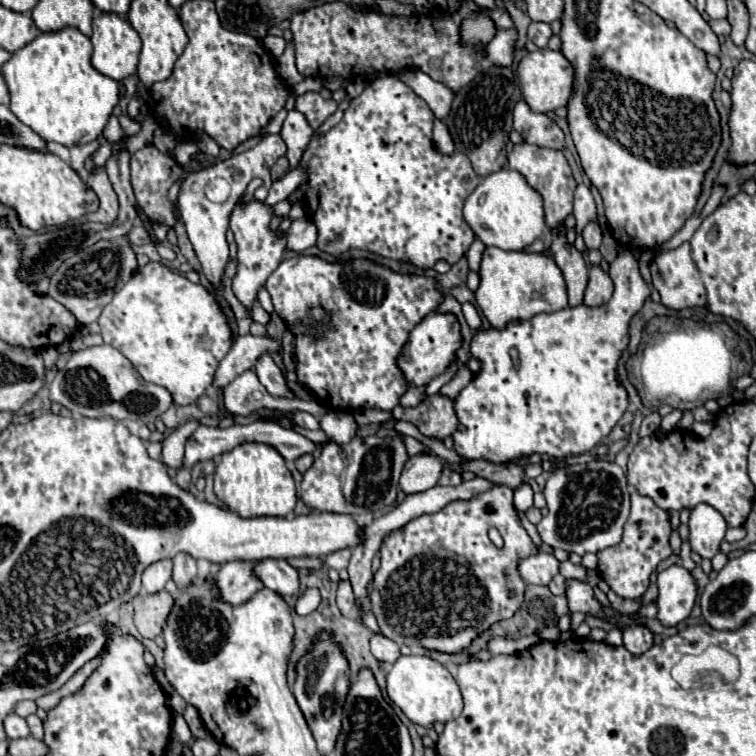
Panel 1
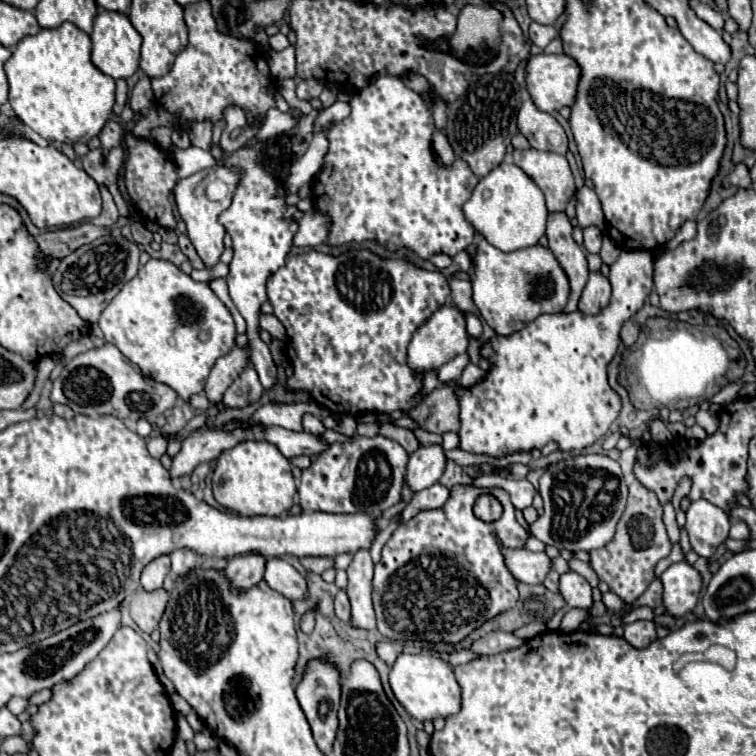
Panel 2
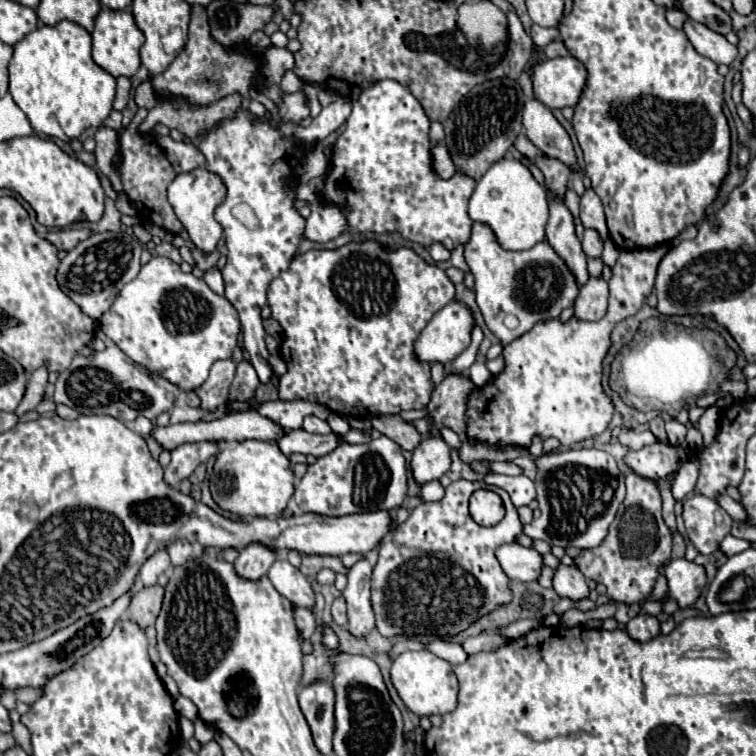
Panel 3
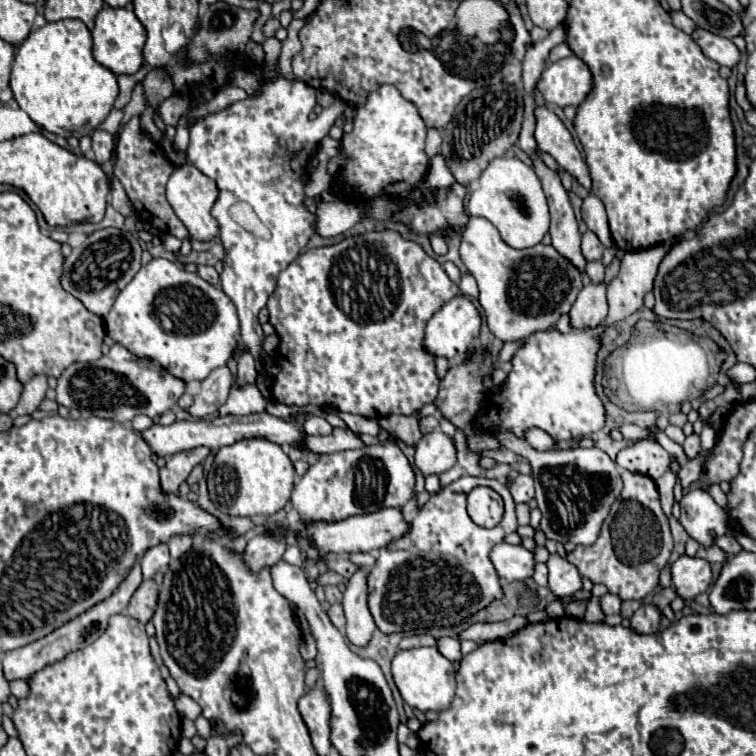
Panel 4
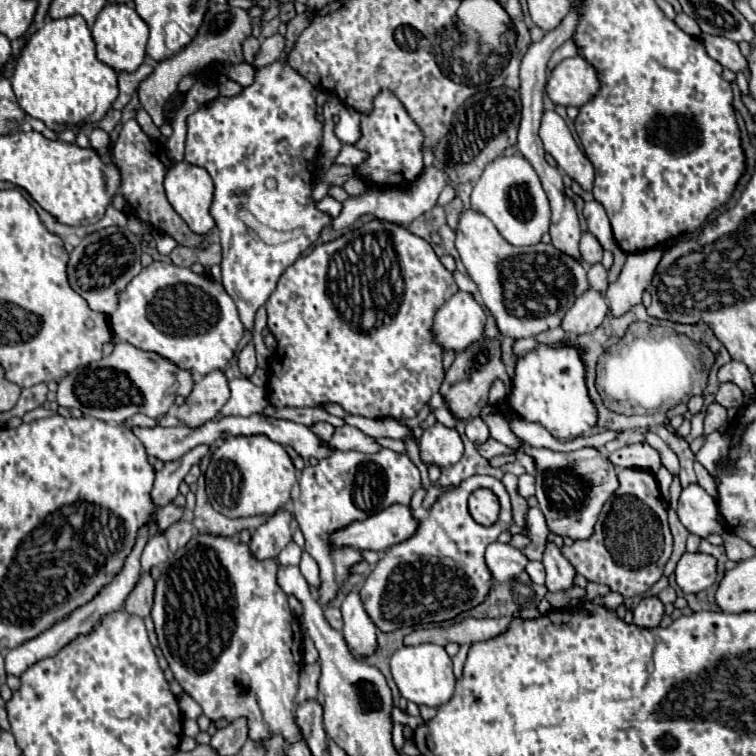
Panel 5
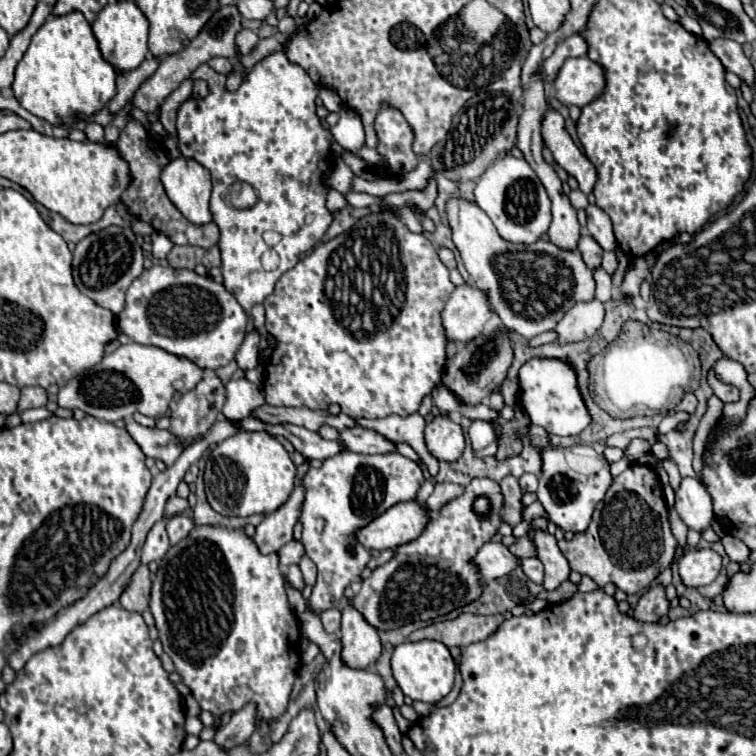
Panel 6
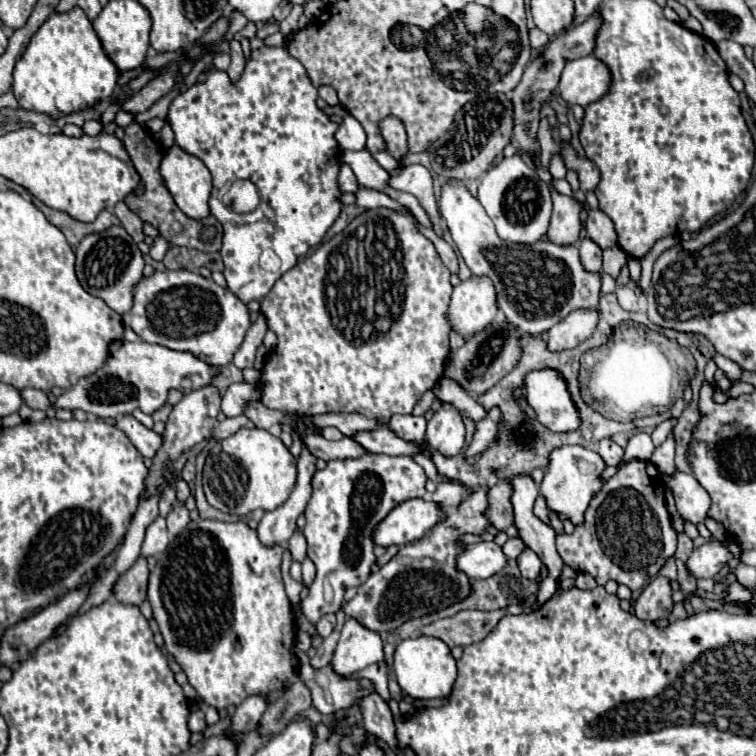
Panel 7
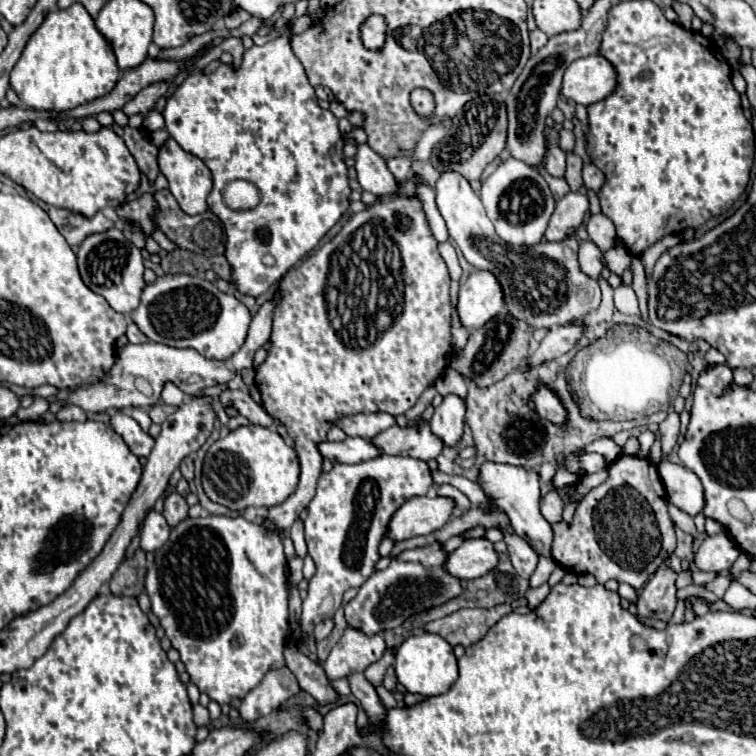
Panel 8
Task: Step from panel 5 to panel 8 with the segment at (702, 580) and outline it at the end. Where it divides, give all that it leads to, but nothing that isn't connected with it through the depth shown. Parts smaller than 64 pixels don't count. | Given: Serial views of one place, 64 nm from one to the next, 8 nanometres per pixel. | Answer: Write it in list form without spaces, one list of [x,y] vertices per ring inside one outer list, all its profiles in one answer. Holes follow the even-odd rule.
[[[722,530],[716,536],[706,536],[696,552],[696,564],[704,572],[722,572],[732,566],[732,562],[740,556],[740,548],[736,540]]]

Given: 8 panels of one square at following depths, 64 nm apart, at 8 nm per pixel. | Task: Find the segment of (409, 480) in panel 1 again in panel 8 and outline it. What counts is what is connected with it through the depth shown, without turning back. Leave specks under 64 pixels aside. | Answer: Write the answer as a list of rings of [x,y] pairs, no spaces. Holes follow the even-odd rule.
[[[456,394],[444,396],[442,404],[434,410],[434,416],[430,420],[432,432],[440,436],[446,446],[456,446],[464,430],[464,414],[466,414],[464,398]]]

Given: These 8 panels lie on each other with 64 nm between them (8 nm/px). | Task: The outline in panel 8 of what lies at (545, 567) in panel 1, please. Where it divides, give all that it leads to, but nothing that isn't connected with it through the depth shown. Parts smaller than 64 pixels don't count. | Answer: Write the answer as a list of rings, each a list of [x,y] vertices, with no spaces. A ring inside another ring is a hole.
[[[486,538],[464,540],[454,552],[446,558],[448,574],[460,580],[474,580],[488,574],[498,564],[498,554],[492,548],[492,542]]]

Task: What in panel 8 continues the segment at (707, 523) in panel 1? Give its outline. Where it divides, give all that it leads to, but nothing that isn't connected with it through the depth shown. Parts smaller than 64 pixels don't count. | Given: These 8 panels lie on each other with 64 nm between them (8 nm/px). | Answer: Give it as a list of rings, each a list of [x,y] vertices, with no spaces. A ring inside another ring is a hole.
[[[662,460],[658,464],[658,474],[666,488],[668,500],[674,506],[678,506],[680,510],[684,510],[690,516],[696,516],[704,508],[702,484],[696,478],[696,474],[692,474],[692,470],[688,470],[682,464]]]

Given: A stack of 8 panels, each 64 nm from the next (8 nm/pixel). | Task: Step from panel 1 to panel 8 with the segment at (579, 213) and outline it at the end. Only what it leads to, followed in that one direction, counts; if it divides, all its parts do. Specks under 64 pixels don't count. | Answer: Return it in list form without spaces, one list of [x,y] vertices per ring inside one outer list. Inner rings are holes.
[[[594,214],[588,220],[588,234],[590,240],[602,250],[610,250],[616,246],[616,228],[612,224],[610,218],[606,218],[604,214]]]

